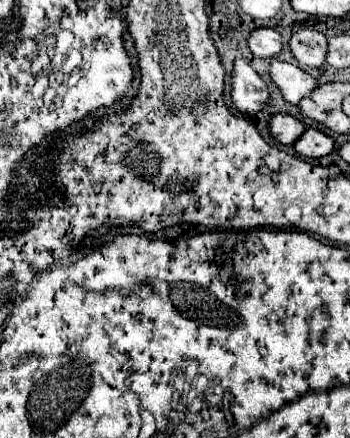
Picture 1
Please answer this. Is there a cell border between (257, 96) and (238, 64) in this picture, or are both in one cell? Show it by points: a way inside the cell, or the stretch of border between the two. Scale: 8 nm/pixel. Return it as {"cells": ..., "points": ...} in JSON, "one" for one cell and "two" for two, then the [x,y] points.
{"cells":"one","points":[[244,99]]}

